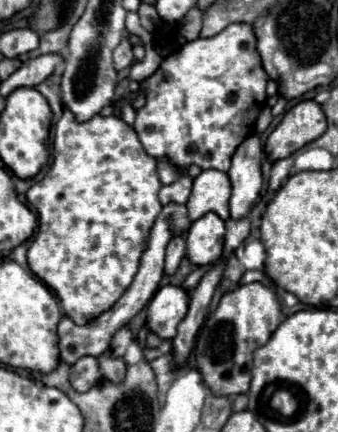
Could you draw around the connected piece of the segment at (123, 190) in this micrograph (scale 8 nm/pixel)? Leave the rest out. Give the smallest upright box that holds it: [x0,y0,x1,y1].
[26,109,162,325]

